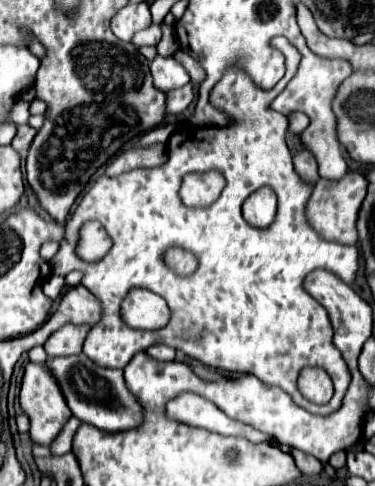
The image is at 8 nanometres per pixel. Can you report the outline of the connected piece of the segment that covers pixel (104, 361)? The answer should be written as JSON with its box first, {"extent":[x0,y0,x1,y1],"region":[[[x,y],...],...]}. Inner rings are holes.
{"extent":[49,37,359,415],"region":[[[275,37],[273,47],[279,49],[283,55],[287,55],[287,73],[273,89],[257,87],[243,69],[231,65],[223,73],[221,81],[209,93],[209,103],[215,109],[221,109],[223,113],[227,113],[231,117],[231,125],[227,127],[185,127],[181,131],[175,131],[169,137],[167,141],[169,161],[165,165],[155,167],[155,169],[135,169],[119,177],[101,175],[95,181],[95,185],[87,191],[87,195],[81,199],[71,219],[67,221],[61,247],[57,255],[49,261],[49,265],[55,275],[63,275],[63,277],[71,271],[81,271],[83,273],[81,285],[85,285],[101,303],[101,319],[89,331],[85,339],[85,347],[83,347],[83,353],[89,359],[93,359],[97,365],[121,369],[129,363],[129,359],[135,353],[145,351],[151,345],[163,343],[173,349],[181,349],[185,355],[201,361],[207,367],[225,369],[231,373],[253,374],[267,385],[279,385],[303,409],[307,409],[309,401],[297,389],[297,375],[307,365],[321,367],[331,377],[335,393],[333,393],[333,399],[325,405],[311,403],[309,411],[311,413],[317,411],[319,415],[329,415],[341,407],[351,375],[349,375],[349,369],[341,353],[333,345],[333,329],[329,323],[329,315],[323,305],[319,305],[311,295],[307,295],[307,291],[303,289],[303,279],[309,271],[321,267],[321,269],[331,269],[345,283],[351,283],[357,273],[359,251],[357,247],[347,247],[347,245],[329,243],[321,239],[309,227],[305,219],[305,203],[311,195],[313,185],[303,183],[293,169],[291,152],[285,145],[287,117],[269,107],[271,101],[285,89],[289,79],[295,75],[297,65],[301,61],[301,53],[285,37]],[[207,169],[223,171],[227,185],[221,197],[211,207],[203,207],[203,209],[185,207],[179,197],[183,175],[191,171],[201,173]],[[263,185],[273,187],[273,191],[279,197],[279,209],[277,209],[275,221],[269,227],[257,229],[257,227],[251,227],[243,219],[241,205],[251,193]],[[89,219],[97,219],[107,229],[109,237],[113,239],[111,251],[99,263],[91,263],[91,265],[81,261],[75,253],[79,227],[83,225],[83,221],[89,221]],[[175,243],[193,251],[199,257],[199,269],[193,277],[179,277],[173,271],[169,271],[169,267],[165,267],[165,263],[161,261],[161,255],[165,253],[165,249]],[[131,287],[145,287],[167,299],[167,305],[173,313],[167,327],[157,329],[157,331],[139,331],[139,329],[129,329],[119,319],[119,303],[123,301],[123,297],[129,293]]]}

